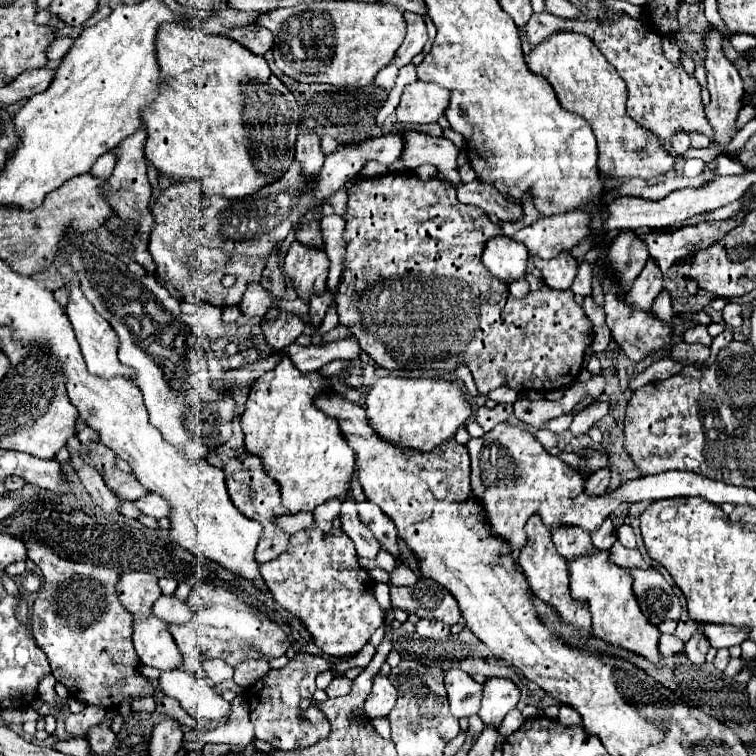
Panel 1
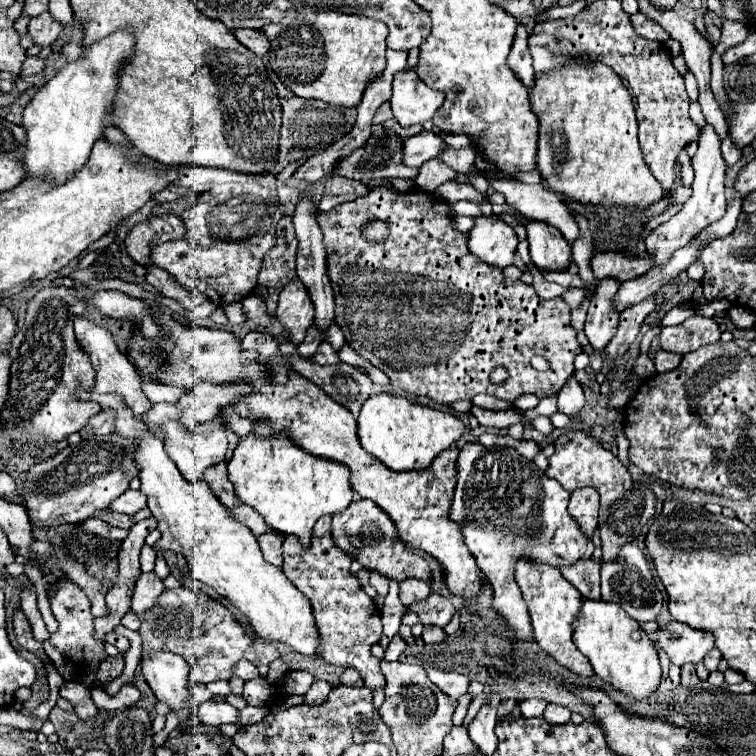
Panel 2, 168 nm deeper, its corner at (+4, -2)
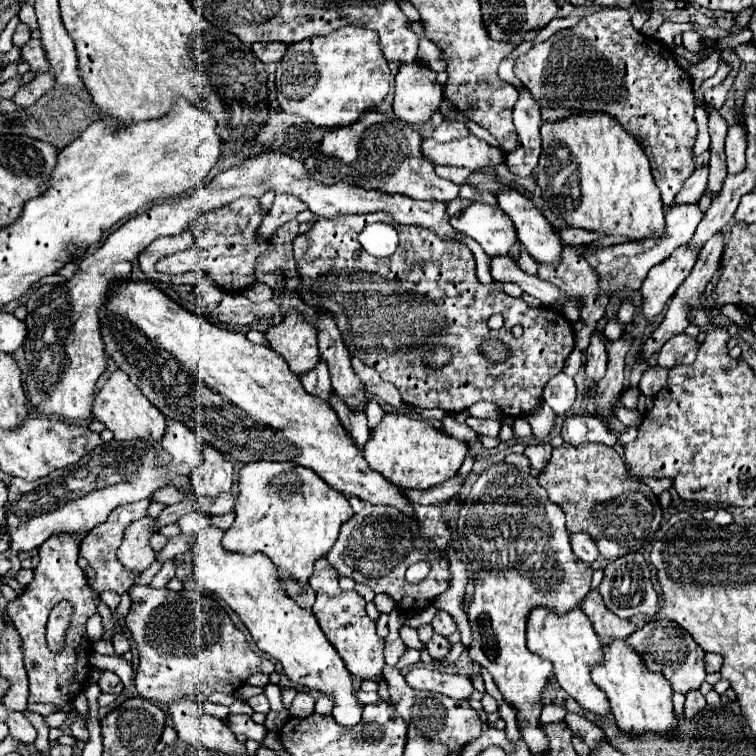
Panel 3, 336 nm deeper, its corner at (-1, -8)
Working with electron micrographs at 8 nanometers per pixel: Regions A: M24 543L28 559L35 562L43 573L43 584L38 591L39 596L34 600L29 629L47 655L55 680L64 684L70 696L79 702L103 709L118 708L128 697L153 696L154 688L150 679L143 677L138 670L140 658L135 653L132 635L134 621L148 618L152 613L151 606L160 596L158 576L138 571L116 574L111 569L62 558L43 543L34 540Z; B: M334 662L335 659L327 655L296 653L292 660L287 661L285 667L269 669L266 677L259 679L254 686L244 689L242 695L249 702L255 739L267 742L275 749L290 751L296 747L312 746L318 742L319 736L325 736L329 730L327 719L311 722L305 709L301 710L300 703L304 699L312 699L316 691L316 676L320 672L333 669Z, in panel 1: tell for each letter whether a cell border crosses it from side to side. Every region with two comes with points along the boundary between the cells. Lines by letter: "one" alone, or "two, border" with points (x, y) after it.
A: two, border (120, 574), (114, 589), (118, 602), (134, 620)
B: one

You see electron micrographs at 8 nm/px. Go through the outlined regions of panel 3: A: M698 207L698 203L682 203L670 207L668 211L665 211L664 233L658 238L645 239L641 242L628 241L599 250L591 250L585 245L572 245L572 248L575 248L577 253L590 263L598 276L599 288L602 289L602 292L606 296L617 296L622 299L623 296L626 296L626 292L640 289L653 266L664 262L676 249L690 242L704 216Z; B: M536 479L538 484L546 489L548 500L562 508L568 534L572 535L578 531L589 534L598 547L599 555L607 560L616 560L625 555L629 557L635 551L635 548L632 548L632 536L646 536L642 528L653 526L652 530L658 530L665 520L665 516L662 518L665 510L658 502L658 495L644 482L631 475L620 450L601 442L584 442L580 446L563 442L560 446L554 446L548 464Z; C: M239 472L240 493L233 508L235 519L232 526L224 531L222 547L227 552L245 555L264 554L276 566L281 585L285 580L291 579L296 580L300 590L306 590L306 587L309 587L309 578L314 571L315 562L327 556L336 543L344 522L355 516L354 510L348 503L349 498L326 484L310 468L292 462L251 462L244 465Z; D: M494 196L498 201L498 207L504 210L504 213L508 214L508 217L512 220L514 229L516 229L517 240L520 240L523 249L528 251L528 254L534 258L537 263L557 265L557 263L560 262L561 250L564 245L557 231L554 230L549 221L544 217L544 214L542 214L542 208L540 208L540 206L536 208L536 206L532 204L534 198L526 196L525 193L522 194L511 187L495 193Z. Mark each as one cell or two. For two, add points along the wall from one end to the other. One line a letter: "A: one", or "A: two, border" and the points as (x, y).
A: one
B: one
C: one
D: one

